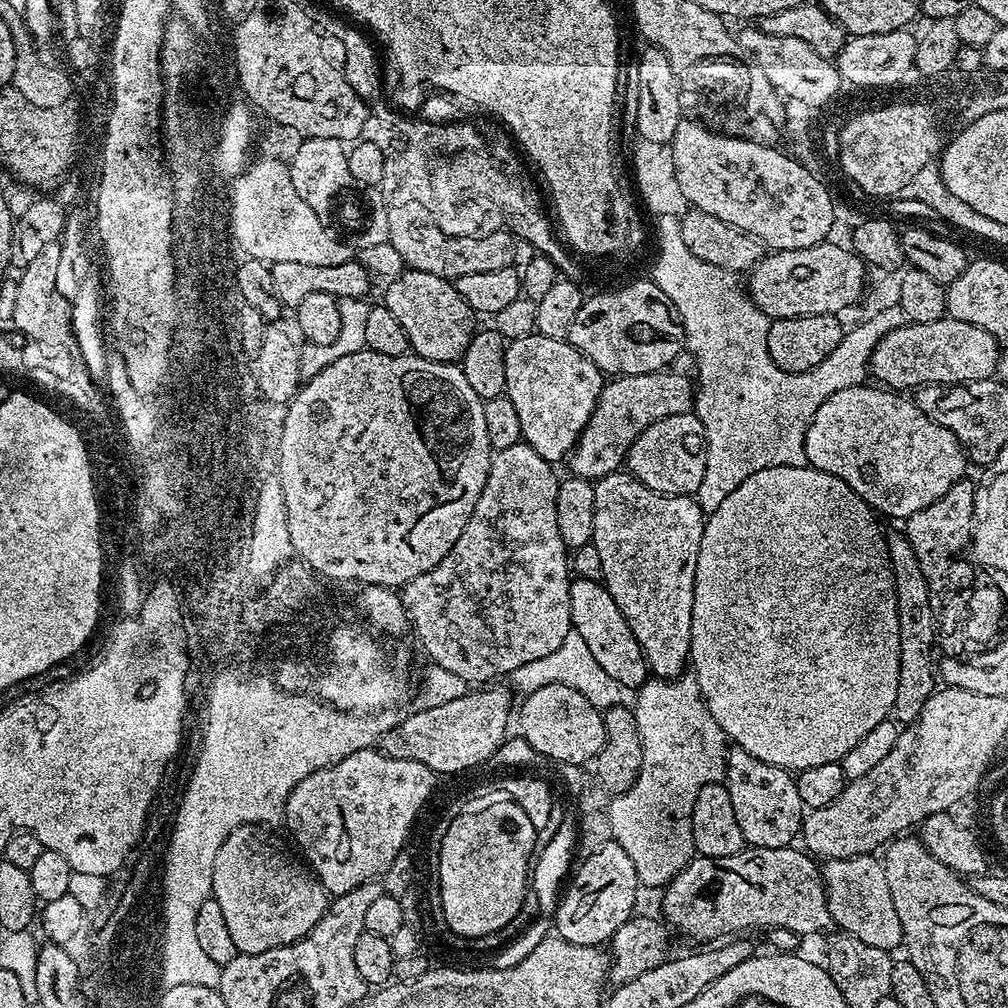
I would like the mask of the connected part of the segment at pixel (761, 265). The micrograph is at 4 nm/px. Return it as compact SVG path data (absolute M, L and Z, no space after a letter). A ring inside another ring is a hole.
M827 242L809 248L772 250L747 273L746 291L772 320L835 314L843 307L857 303L860 295L865 295L864 271L864 261L851 248Z

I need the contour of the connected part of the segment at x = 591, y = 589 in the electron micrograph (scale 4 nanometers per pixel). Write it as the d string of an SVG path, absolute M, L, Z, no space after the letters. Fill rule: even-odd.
M576 578L571 583L570 618L573 629L578 634L582 634L582 639L586 641L590 654L594 654L598 666L602 666L607 674L616 678L625 689L639 689L650 676L648 661L644 659L644 651L638 644L638 638L634 638L626 618L622 618L622 610L618 610L618 602L610 598L607 588L600 580Z

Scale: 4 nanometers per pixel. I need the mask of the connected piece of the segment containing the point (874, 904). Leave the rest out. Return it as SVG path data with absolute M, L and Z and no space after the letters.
M875 855L829 859L823 865L822 875L832 923L841 933L866 942L866 946L878 946L885 950L901 947L904 938L902 922L898 922L894 898L890 898L884 865Z

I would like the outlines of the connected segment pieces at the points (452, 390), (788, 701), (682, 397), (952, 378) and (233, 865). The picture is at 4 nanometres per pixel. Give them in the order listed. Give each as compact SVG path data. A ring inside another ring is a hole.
M367 350L351 352L330 362L318 374L307 377L284 409L280 440L274 448L274 474L280 479L282 498L286 498L288 533L297 557L309 569L312 567L317 573L332 579L362 580L393 590L403 589L404 585L418 578L418 574L426 574L426 570L434 570L434 566L438 566L438 562L450 554L462 530L466 530L466 522L470 522L470 514L474 514L474 506L490 474L494 450L486 435L483 409L484 401L474 394L470 382L466 382L466 374L459 363L427 360L415 354L391 356Z
M774 466L766 470L758 470L738 486L727 498L719 504L718 510L707 513L704 521L704 533L702 534L702 546L698 550L698 566L694 574L694 610L692 611L692 625L690 634L692 635L692 651L690 653L690 668L694 673L700 693L708 704L710 714L722 726L725 737L735 747L746 750L754 754L754 758L762 758L762 762L770 762L779 768L789 770L799 770L810 766L826 766L826 762L838 762L849 750L866 735L869 730L874 730L878 722L889 719L892 707L894 706L894 694L898 694L898 666L900 665L900 639L898 638L898 606L896 605L896 595L894 594L894 574L890 566L888 557L888 541L885 529L880 529L881 521L877 513L863 500L846 482L842 482L834 474L826 474L822 470L811 466L799 468L798 466Z
M673 370L652 373L617 375L605 383L590 422L580 432L580 440L571 453L571 475L593 482L617 471L627 461L628 450L646 426L667 416L693 411L694 384L680 372Z
M945 316L938 322L908 322L902 327L896 327L887 332L872 352L870 370L874 376L880 379L877 381L889 389L908 390L904 388L909 388L912 390L923 384L954 384L991 379L996 373L1000 353L1000 345L988 331L965 320Z
M243 824L238 830L234 830L228 835L226 842L222 842L222 850L218 850L218 858L214 858L214 878L212 879L211 899L216 900L218 906L222 908L222 915L226 918L226 927L230 930L230 938L234 938L234 946L237 953L240 954L262 954L271 948L277 948L283 944L292 944L296 940L301 940L317 924L322 914L328 909L330 903L328 893L325 892L315 875L299 859L296 859L297 861L291 860L282 849L275 848L260 831L261 829L255 824Z

